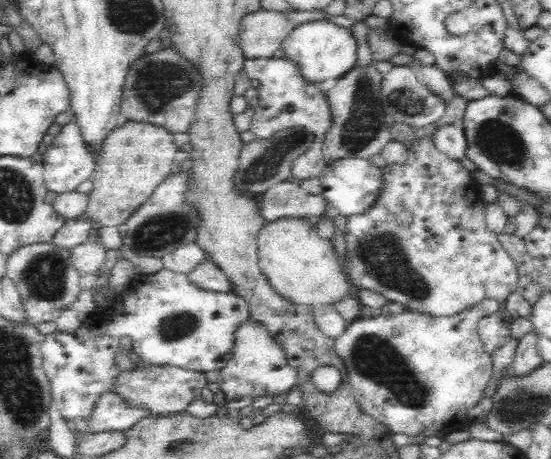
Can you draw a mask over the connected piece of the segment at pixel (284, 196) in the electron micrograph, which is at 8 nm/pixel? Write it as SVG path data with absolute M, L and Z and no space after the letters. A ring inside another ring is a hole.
M279 181L259 195L264 220L274 222L283 218L316 221L326 210L323 195L310 195L298 183Z

